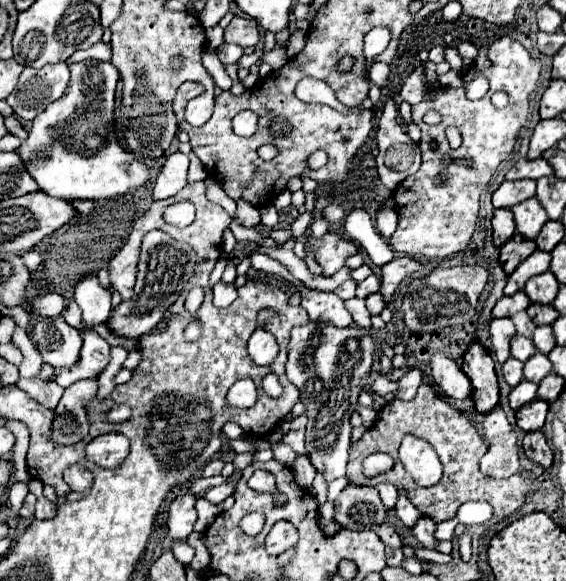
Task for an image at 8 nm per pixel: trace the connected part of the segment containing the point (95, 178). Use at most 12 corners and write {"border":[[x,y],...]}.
{"border":[[110,62],[72,64],[18,148],[40,190],[102,202],[150,180],[116,136]]}

